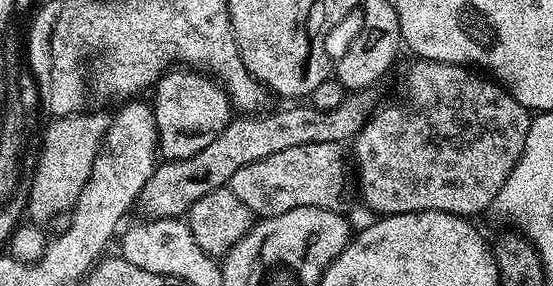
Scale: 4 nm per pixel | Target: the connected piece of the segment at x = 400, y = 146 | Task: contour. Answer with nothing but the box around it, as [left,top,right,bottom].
[351,58,530,218]

